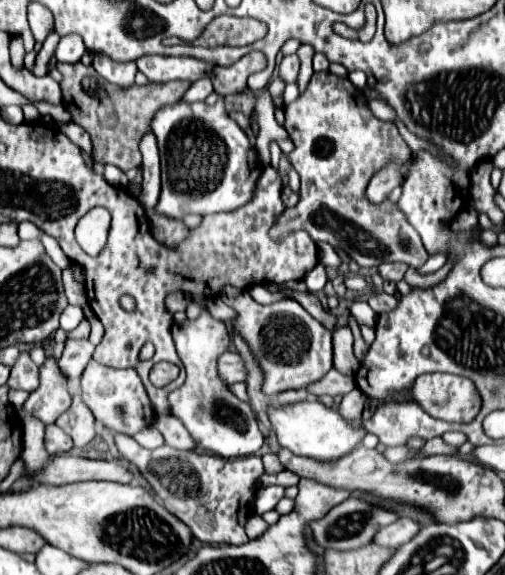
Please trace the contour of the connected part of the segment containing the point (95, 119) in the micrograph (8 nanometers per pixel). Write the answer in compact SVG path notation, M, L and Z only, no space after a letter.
M81 62L77 64L56 63L56 68L60 71L61 92L63 92L63 106L71 112L73 122L83 126L91 138L113 138L113 164L121 170L131 170L141 164L141 152L139 152L139 142L141 138L151 132L149 120L153 120L153 112L157 108L175 104L183 98L191 82L165 82L165 84L145 84L133 88L117 88L115 84L109 84L107 80L101 80L97 76L93 66L83 66Z

